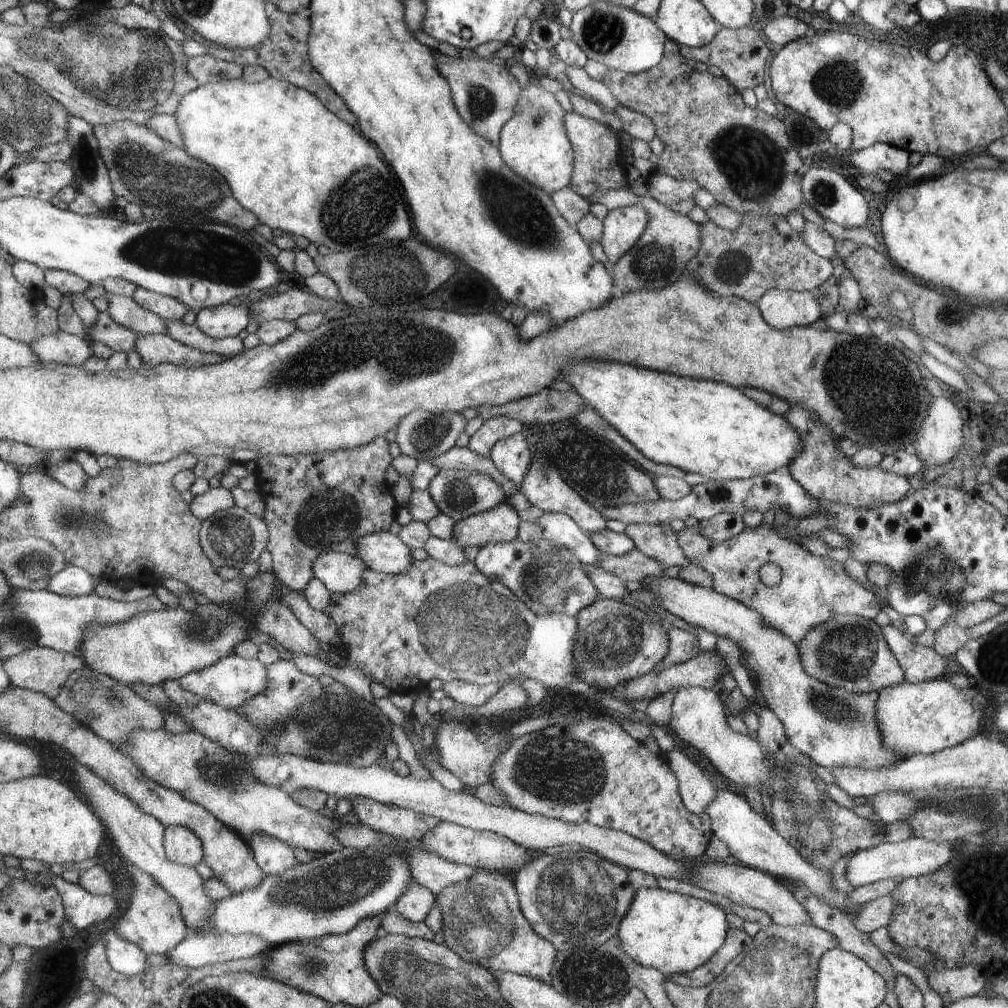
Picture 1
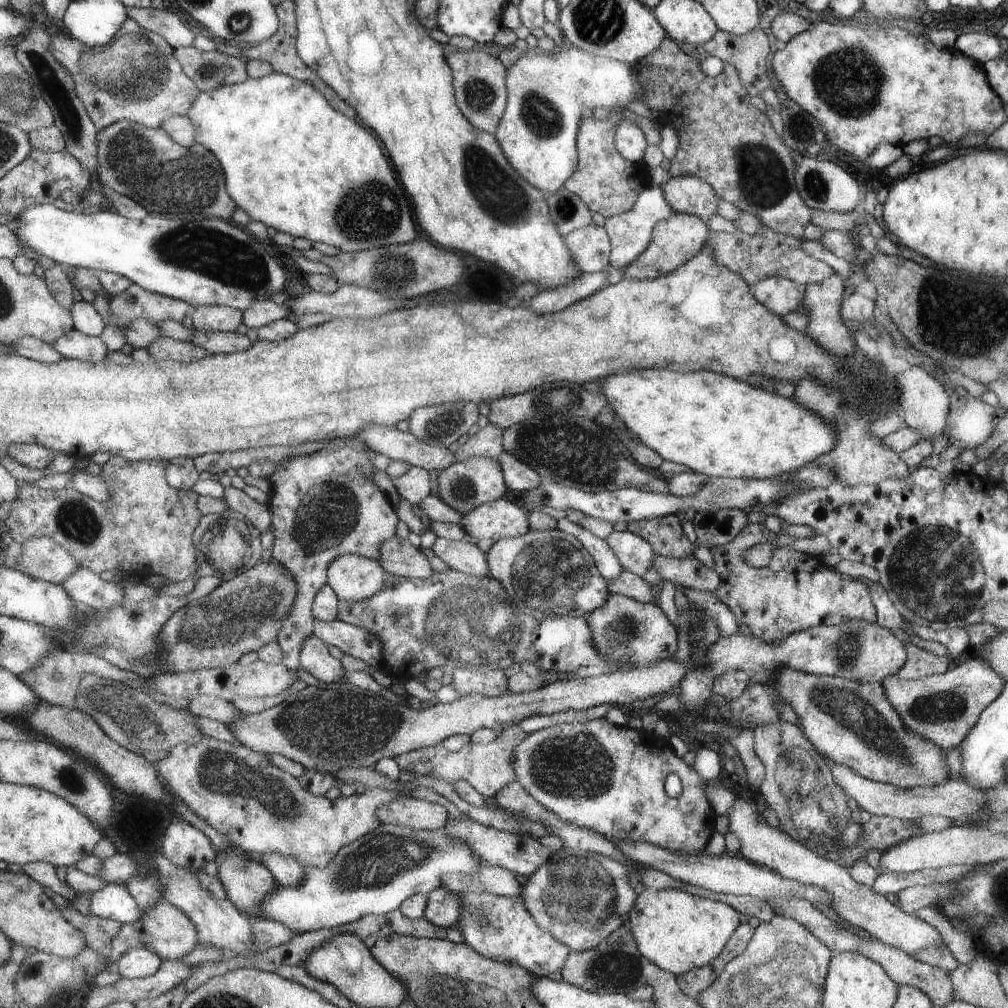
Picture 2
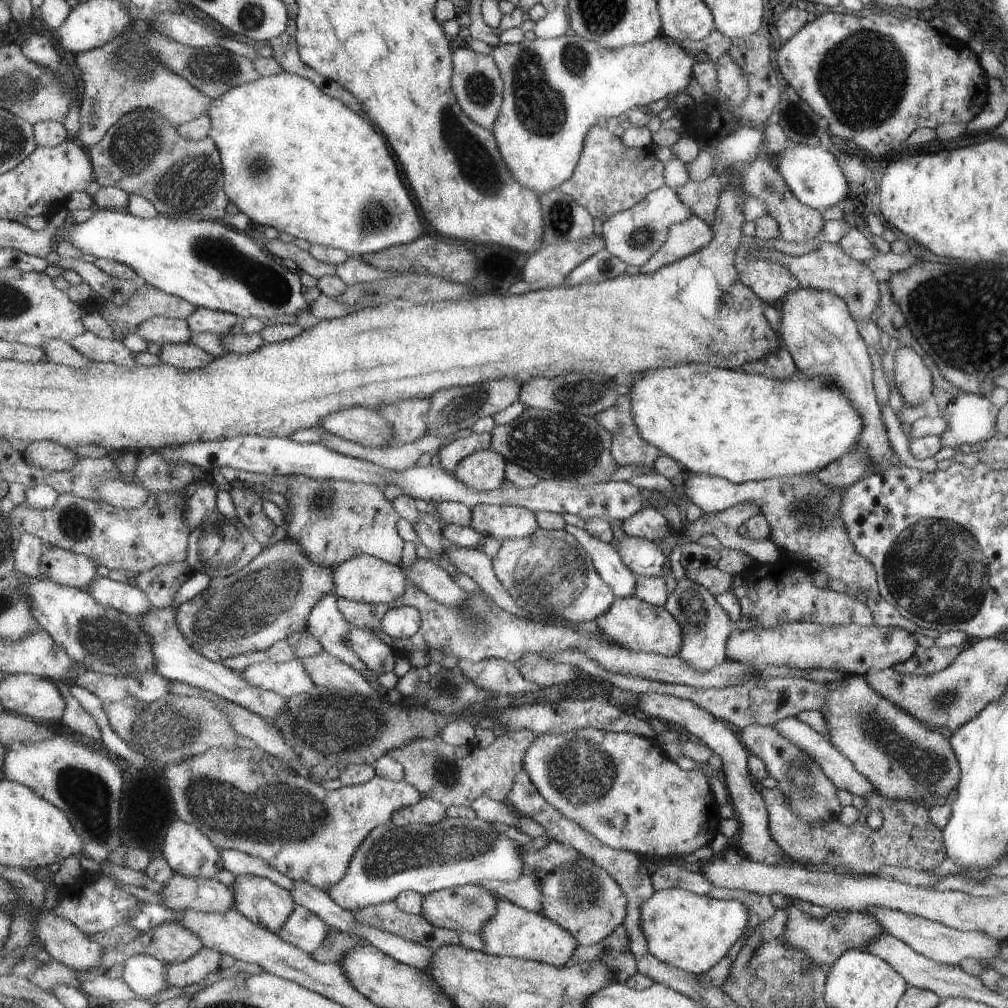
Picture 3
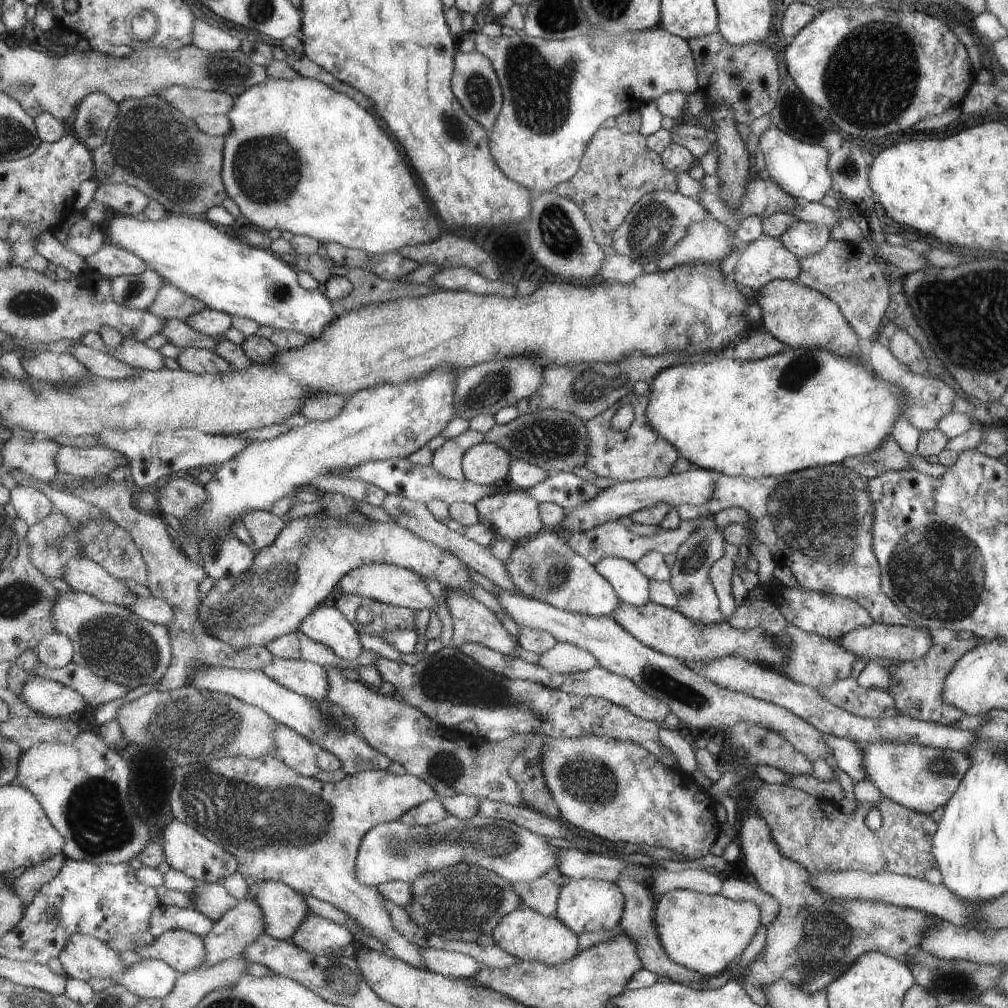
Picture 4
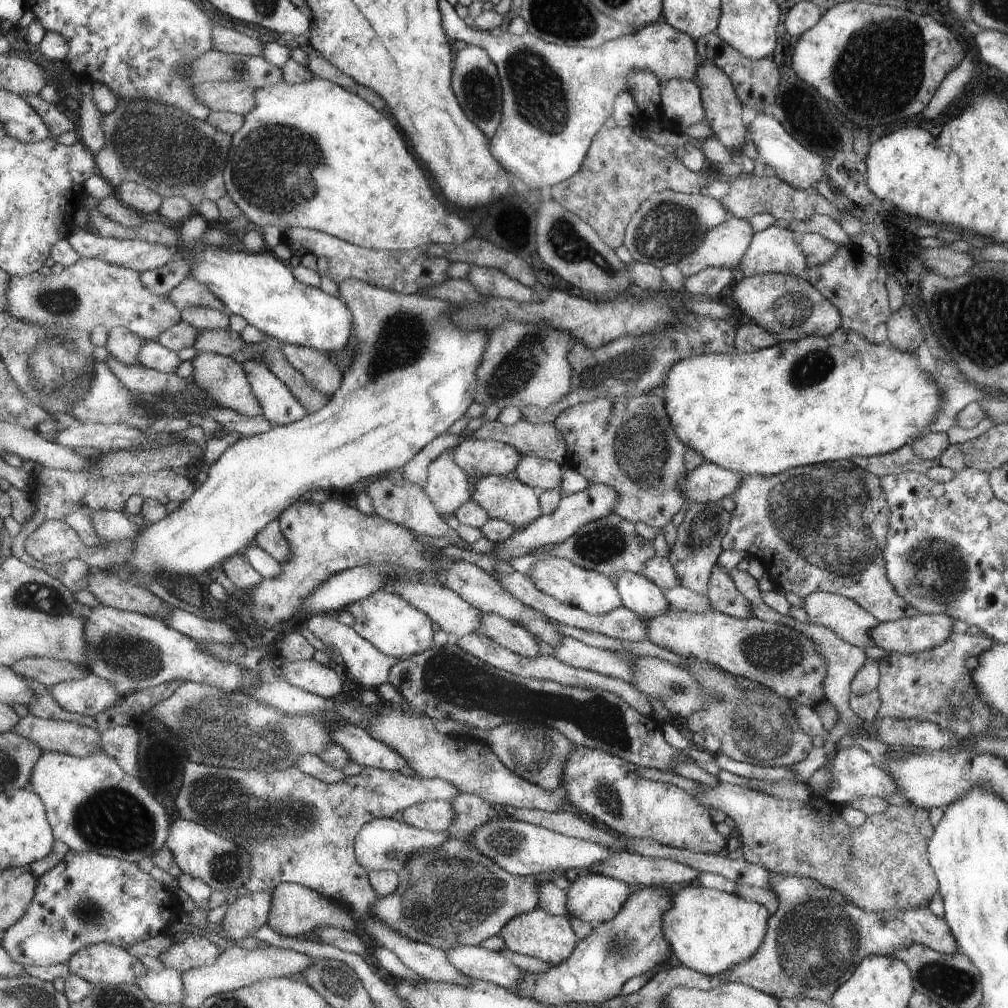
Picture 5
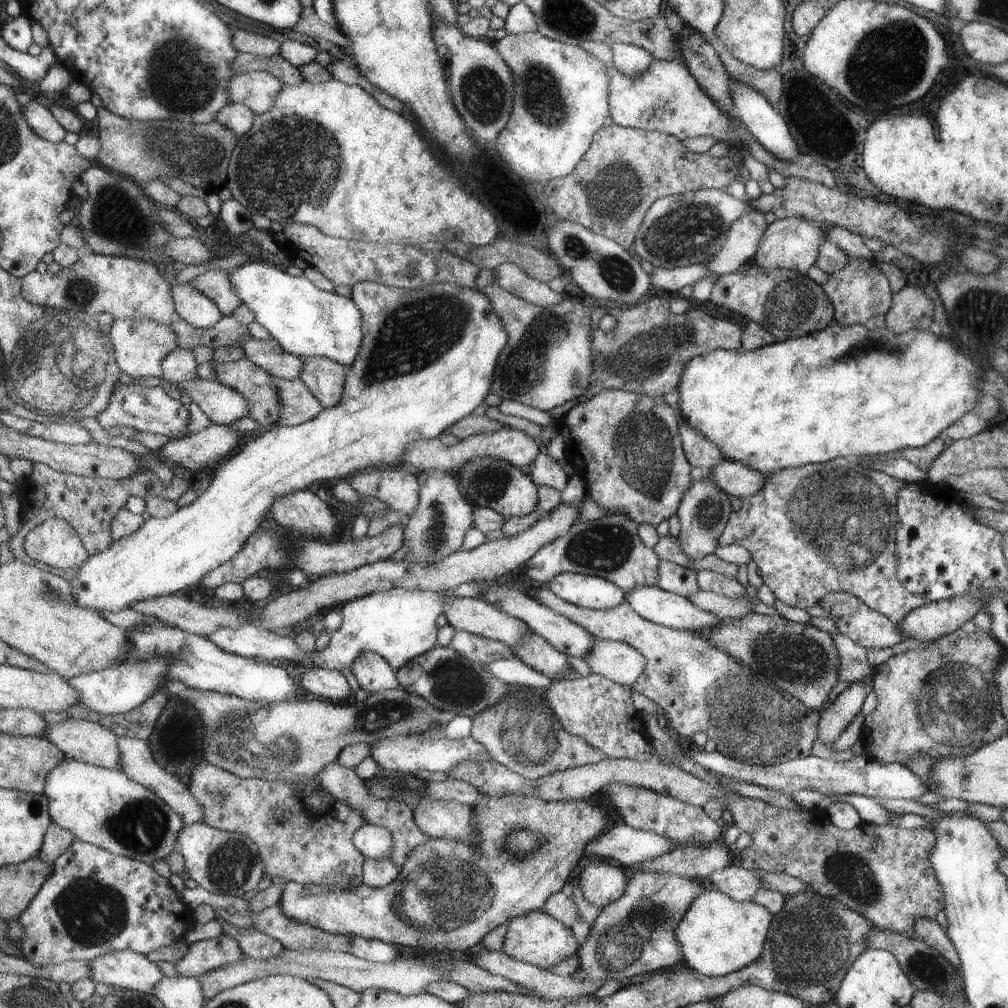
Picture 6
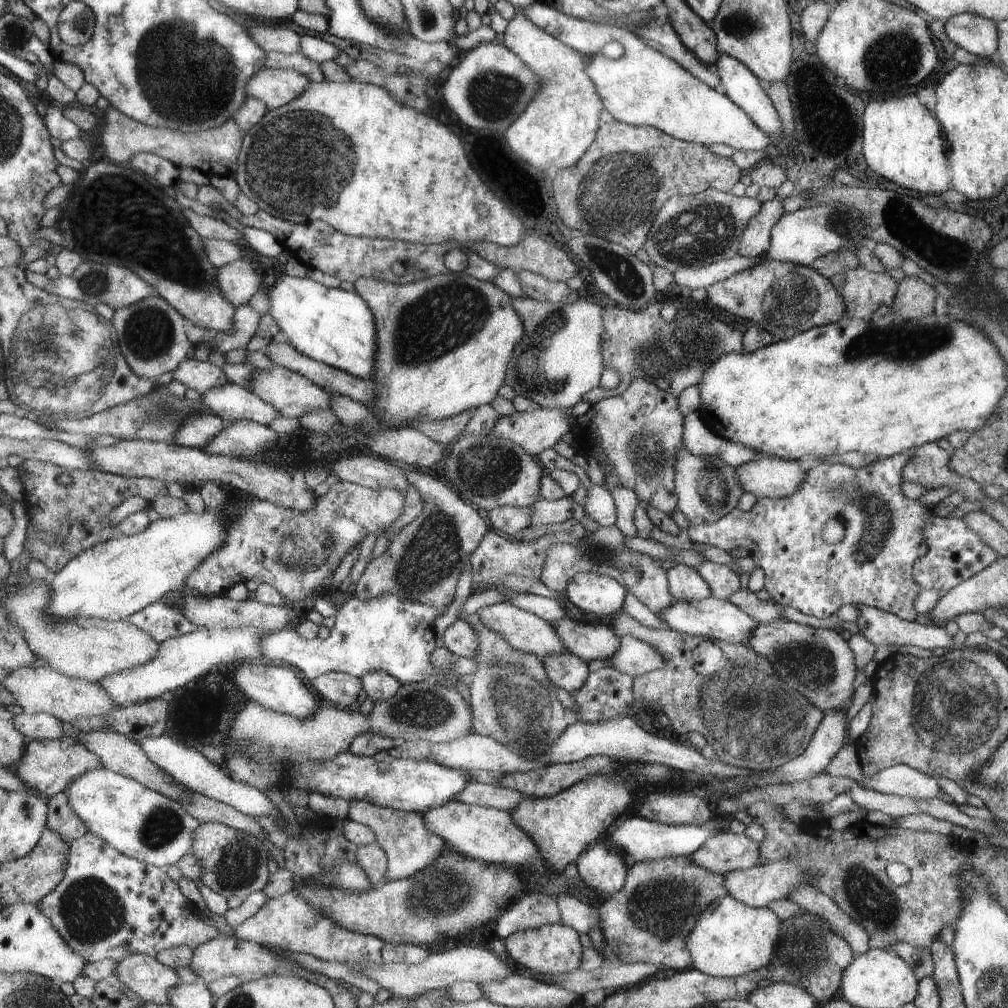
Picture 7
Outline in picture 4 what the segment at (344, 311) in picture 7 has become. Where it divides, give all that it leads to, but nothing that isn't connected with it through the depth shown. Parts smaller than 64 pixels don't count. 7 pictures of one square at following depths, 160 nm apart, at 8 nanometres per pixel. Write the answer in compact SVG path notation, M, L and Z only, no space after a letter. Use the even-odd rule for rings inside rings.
M115 213L104 232L107 243L127 249L141 257L151 269L157 271L167 283L179 287L192 297L208 304L212 309L232 314L234 317L247 317L260 325L274 330L295 331L317 338L325 327L339 316L333 300L319 290L301 288L299 274L294 265L289 265L266 246L256 247L247 243L244 236L229 236L213 226L207 218L190 217L170 213L160 221L139 220L131 215Z

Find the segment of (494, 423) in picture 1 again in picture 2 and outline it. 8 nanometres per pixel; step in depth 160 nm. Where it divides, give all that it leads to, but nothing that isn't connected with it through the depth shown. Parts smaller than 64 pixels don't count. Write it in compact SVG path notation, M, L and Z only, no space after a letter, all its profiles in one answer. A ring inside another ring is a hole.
M488 422L475 434L461 440L454 452L454 460L462 461L469 457L496 459L502 451L503 431L499 425Z

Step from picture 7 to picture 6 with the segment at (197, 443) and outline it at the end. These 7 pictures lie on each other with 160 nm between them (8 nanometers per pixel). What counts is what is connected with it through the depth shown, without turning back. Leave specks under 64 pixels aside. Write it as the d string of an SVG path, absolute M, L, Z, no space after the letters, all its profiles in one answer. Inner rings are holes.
M118 382L113 391L109 406L100 412L96 417L103 429L110 429L111 426L131 426L137 431L146 431L165 436L181 437L183 430L189 424L189 410L183 406L183 402L174 400L161 388L143 387L133 383Z

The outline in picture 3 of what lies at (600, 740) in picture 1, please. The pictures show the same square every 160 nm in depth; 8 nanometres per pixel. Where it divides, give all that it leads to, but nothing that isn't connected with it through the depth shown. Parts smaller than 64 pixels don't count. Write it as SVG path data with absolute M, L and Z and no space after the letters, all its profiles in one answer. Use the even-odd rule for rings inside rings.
M593 727L564 733L539 733L523 753L522 769L541 796L562 815L613 849L631 851L638 856L683 857L710 844L717 832L719 812L705 773L698 768L681 770L664 755L657 742L641 735Z

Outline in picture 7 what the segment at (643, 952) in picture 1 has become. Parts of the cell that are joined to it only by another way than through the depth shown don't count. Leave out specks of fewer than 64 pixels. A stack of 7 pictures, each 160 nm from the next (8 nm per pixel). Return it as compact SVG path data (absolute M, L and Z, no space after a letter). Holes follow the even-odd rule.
M729 895L716 898L716 901L702 910L700 916L697 917L696 925L688 932L688 936L684 940L684 946L692 955L692 968L714 977L739 977L740 974L768 965L775 952L780 921L777 915L766 906L750 907Z

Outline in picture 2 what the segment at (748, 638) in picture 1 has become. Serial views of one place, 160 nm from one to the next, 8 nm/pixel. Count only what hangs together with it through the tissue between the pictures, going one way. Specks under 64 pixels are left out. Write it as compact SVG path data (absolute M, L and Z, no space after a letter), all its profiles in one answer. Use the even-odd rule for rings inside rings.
M791 667L779 668L774 671L774 690L787 703L796 714L805 738L812 743L818 752L820 759L827 760L827 764L849 768L855 774L880 783L889 783L896 787L924 787L942 783L949 778L944 756L946 750L932 742L922 739L920 736L911 734L909 729L904 728L900 715L889 704L884 695L884 687L881 682L860 683L841 677L829 675L807 674Z

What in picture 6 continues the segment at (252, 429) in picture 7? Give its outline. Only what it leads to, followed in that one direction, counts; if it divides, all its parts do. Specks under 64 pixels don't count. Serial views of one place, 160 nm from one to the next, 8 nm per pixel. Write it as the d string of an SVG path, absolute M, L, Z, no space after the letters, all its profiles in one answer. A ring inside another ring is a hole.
M211 422L196 433L169 440L159 448L160 460L168 467L181 464L191 470L203 470L231 456L242 434L227 425Z

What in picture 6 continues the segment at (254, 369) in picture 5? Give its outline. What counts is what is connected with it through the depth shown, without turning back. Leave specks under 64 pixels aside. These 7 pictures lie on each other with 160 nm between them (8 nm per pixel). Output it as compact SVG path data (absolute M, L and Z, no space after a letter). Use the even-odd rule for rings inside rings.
M301 377L289 380L274 378L281 403L277 424L297 426L315 418L323 409L323 403L309 390Z

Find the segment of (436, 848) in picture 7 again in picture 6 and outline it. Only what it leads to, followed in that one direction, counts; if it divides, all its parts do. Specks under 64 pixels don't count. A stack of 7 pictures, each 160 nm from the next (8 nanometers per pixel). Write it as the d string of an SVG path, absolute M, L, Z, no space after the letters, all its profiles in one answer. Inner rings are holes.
M333 763L324 766L318 773L316 778L320 781L323 788L327 789L333 796L349 803L354 809L360 810L366 822L374 825L384 826L392 830L394 834L394 845L392 850L391 860L400 868L403 868L409 853L417 846L425 844L430 839L416 823L414 807L403 803L397 799L390 801L385 799L378 799L373 796L367 788L365 780L357 776L354 768L344 767L341 763Z

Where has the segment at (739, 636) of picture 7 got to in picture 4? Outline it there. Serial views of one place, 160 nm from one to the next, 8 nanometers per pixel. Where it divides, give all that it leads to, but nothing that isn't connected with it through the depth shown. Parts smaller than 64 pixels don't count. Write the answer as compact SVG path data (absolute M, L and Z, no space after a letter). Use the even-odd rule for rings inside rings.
M601 557L593 566L611 583L623 603L641 606L648 601L649 581L637 567L621 557Z

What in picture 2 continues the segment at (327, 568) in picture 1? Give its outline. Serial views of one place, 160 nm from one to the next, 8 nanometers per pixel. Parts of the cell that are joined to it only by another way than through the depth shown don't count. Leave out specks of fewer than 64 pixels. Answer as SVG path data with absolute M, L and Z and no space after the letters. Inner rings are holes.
M347 554L329 566L328 576L328 584L338 593L340 600L361 602L385 590L389 572L377 560Z

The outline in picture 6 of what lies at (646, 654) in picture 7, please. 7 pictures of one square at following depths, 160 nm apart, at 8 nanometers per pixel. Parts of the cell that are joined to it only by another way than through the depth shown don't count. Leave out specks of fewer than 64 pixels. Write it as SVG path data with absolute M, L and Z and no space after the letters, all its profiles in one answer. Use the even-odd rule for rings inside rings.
M604 639L596 642L582 658L591 673L623 686L637 682L644 672L645 656L628 644Z

